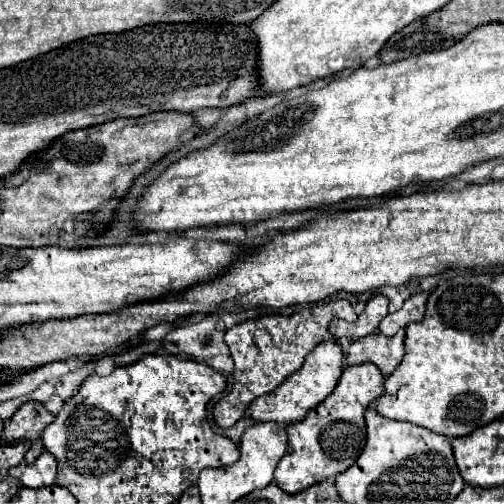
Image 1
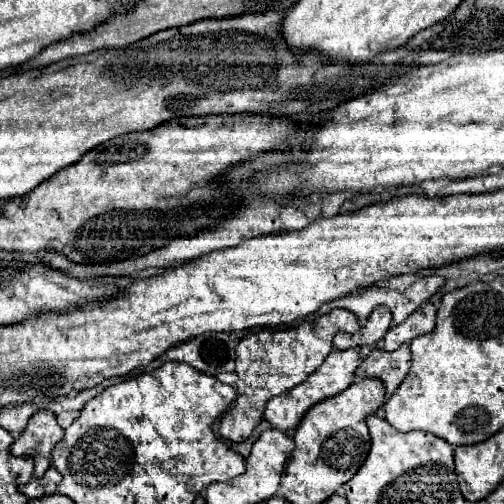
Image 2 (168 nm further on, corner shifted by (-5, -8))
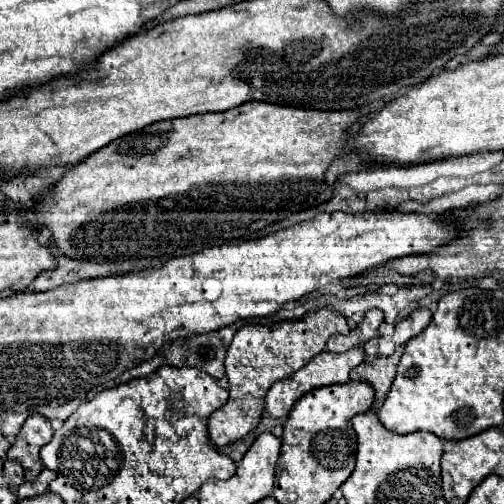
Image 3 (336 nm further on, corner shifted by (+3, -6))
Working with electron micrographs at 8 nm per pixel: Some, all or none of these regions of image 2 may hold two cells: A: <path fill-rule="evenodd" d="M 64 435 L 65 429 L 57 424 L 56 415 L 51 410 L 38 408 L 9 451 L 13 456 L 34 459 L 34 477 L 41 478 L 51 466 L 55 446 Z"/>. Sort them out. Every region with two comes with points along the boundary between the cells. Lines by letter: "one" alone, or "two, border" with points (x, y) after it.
A: one

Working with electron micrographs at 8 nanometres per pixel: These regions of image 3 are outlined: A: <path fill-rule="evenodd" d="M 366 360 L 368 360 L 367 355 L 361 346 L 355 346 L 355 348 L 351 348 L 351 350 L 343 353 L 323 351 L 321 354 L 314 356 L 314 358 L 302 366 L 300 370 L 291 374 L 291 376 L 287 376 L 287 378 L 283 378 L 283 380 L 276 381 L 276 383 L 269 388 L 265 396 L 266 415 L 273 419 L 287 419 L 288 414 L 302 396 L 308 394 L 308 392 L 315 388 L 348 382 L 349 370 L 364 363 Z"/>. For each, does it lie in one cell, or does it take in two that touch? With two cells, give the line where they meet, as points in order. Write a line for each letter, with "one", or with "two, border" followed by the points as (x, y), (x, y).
A: one

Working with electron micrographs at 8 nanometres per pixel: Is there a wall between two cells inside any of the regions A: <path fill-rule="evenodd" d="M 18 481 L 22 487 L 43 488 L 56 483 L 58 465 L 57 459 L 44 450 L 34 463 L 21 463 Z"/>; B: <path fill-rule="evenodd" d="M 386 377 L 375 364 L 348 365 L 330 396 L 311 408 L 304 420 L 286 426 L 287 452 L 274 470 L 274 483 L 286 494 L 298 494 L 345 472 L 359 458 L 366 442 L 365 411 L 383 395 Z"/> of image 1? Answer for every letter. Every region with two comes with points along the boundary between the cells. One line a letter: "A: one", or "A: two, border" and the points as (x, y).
A: one
B: one

